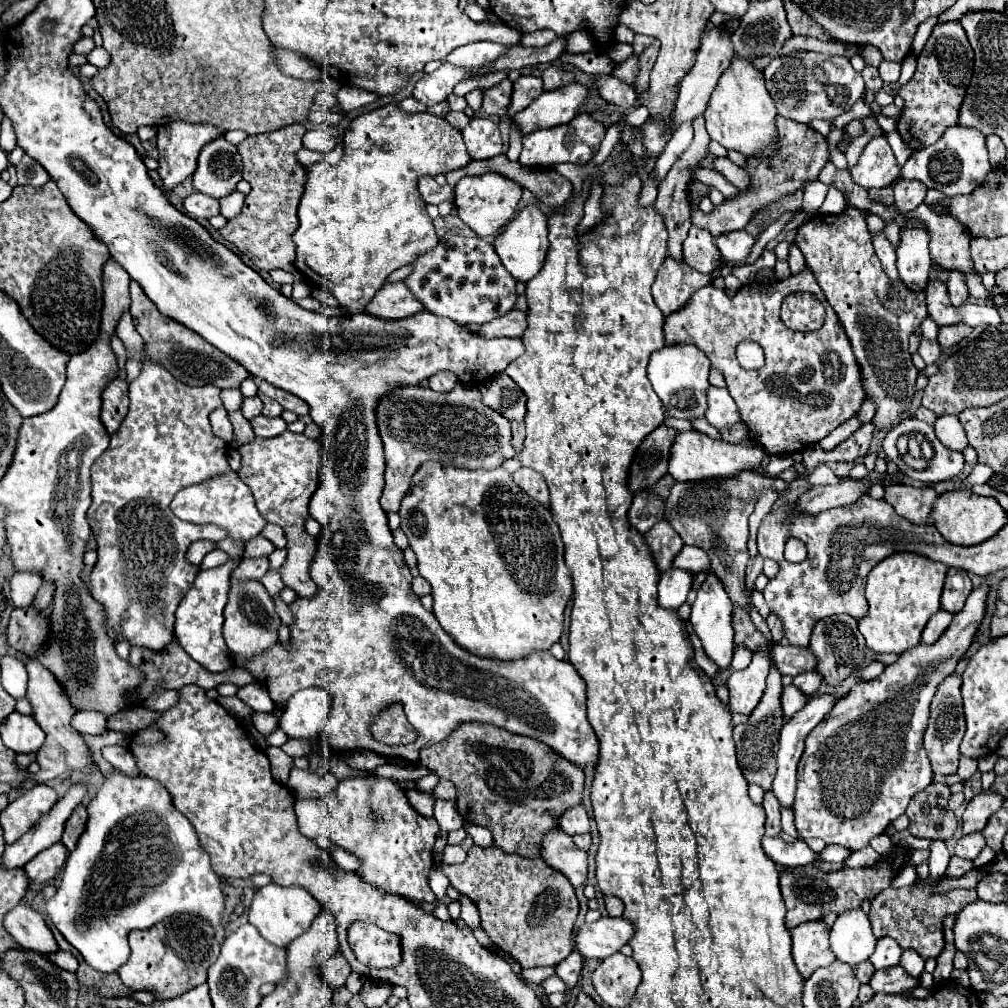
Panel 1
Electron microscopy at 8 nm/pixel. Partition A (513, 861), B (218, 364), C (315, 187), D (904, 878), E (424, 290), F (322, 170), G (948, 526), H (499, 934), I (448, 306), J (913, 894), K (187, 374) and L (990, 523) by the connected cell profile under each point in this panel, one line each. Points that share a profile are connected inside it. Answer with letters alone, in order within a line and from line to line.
A H
B K
C F
D
E I
G L
J

